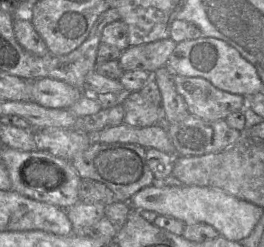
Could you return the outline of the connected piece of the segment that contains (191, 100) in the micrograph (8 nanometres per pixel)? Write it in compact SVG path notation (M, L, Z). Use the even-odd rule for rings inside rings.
M173 75L173 80L176 91L184 99L191 116L205 121L225 120L230 114L246 108L245 97L222 91L204 78Z

